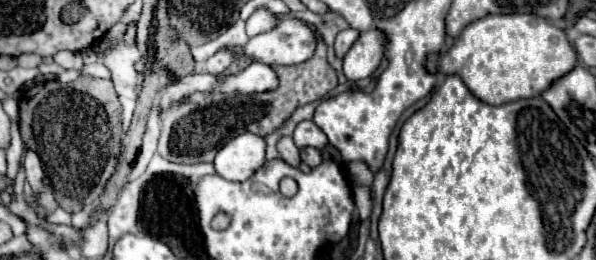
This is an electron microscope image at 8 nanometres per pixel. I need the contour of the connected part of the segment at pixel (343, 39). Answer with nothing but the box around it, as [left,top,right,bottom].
[336,29,358,59]

